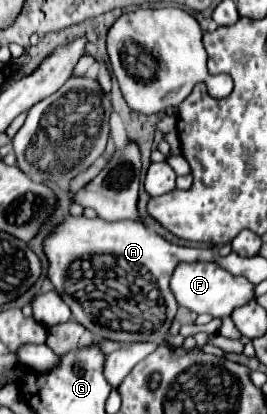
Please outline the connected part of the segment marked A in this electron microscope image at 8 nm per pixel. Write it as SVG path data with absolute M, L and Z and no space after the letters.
M69 216L51 236L45 240L45 254L49 258L49 280L61 294L65 304L71 308L73 318L83 324L95 338L107 338L115 342L155 342L159 344L169 332L171 322L177 314L177 300L169 288L169 280L181 262L203 262L213 260L213 248L191 248L177 246L163 236L149 232L143 224L129 220L105 222L101 218L75 218Z

